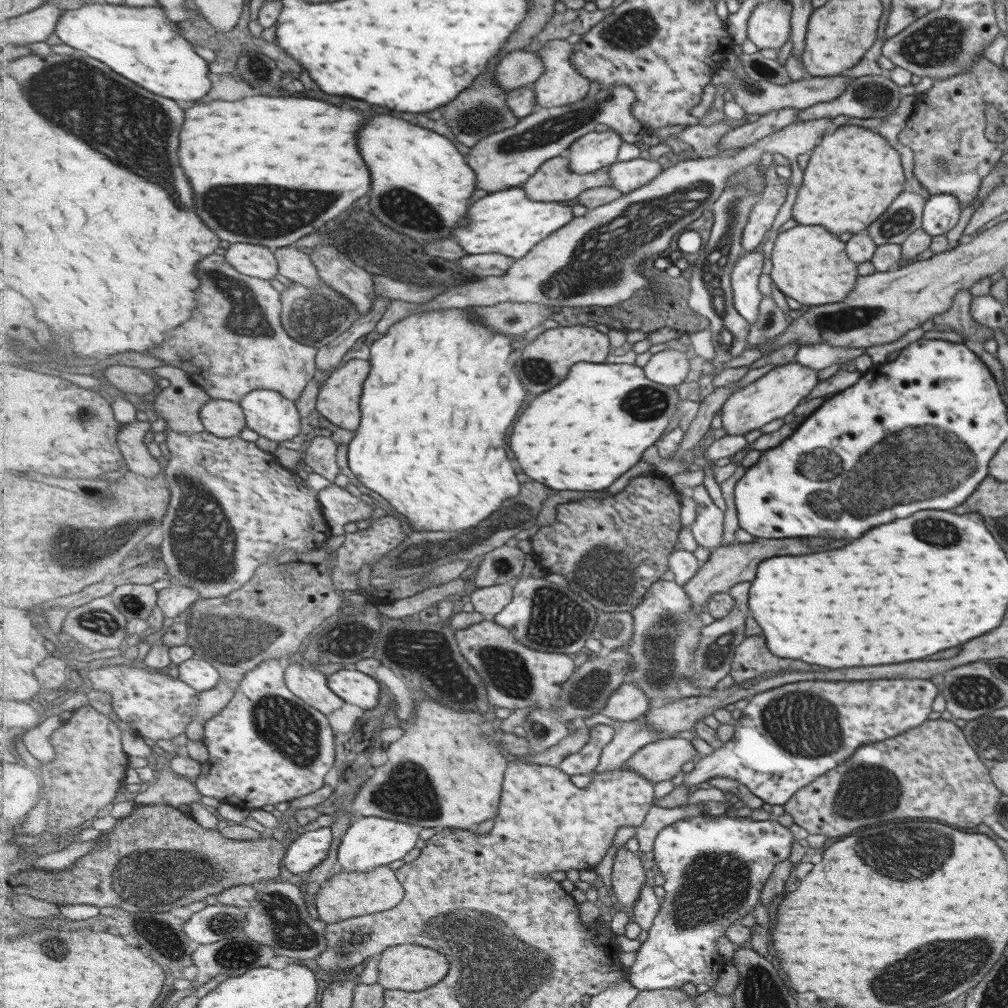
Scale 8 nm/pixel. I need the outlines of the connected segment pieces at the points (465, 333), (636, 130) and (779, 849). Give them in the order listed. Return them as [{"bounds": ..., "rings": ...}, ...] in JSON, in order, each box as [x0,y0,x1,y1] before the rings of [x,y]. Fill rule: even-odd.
[{"bounds":[348,309,527,532],"rings":[[[449,309],[445,311],[413,311],[409,317],[399,321],[390,328],[390,331],[370,347],[370,363],[372,369],[364,385],[362,396],[362,424],[350,442],[348,459],[351,470],[359,480],[370,490],[379,494],[388,501],[394,509],[401,513],[412,525],[413,530],[419,532],[461,532],[473,528],[493,516],[505,500],[519,496],[521,482],[513,468],[513,462],[507,454],[505,434],[509,432],[517,412],[523,408],[527,400],[527,390],[523,382],[517,378],[513,364],[509,362],[513,354],[513,340],[510,334],[496,332],[481,323],[481,317],[467,309]]]},{"bounds":[466,85,648,193],"rings":[[[615,85],[612,88],[601,88],[593,97],[585,97],[583,100],[575,102],[575,104],[555,108],[538,106],[533,114],[522,118],[517,126],[486,136],[476,145],[470,146],[470,153],[466,155],[466,161],[477,174],[476,188],[485,190],[487,193],[494,193],[507,190],[513,186],[524,185],[547,160],[567,154],[570,146],[576,140],[590,133],[593,124],[606,124],[611,129],[616,130],[625,141],[644,144],[648,140],[648,135],[645,126],[634,115],[634,104],[637,100],[638,97],[635,96],[635,91],[627,85]]]},{"bounds":[629,813,793,991],"rings":[[[705,813],[697,816],[686,817],[685,819],[677,820],[673,824],[669,824],[663,828],[659,834],[654,846],[655,867],[660,870],[663,875],[663,896],[662,906],[659,914],[656,916],[655,922],[648,930],[649,935],[647,940],[639,947],[636,963],[631,966],[629,972],[629,981],[633,983],[635,988],[640,991],[653,990],[657,988],[681,988],[683,984],[691,982],[691,984],[705,984],[710,990],[713,990],[719,974],[723,972],[725,964],[727,964],[727,956],[723,956],[723,940],[727,940],[727,932],[731,932],[731,928],[735,928],[735,924],[741,924],[743,916],[755,910],[755,904],[761,904],[761,886],[771,874],[773,867],[777,862],[785,860],[789,856],[791,850],[791,842],[793,842],[793,834],[788,828],[783,828],[781,824],[775,821],[774,817],[768,820],[749,820],[739,817],[733,818],[727,815],[712,816]]]}]

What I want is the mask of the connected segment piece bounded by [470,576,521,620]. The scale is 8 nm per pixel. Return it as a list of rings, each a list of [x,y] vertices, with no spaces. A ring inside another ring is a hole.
[[[520,577],[502,585],[477,588],[470,595],[475,610],[485,615],[487,619],[493,620],[508,604],[511,604]]]

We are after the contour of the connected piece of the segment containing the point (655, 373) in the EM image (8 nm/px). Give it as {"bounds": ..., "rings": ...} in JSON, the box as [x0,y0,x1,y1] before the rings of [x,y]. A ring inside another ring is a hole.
{"bounds":[644,348,691,387],"rings":[[[667,348],[654,354],[644,366],[647,378],[659,384],[675,387],[690,378],[691,364],[685,353]]]}

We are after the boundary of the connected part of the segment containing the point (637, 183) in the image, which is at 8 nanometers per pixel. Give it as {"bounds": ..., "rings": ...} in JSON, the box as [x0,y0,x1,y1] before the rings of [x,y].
{"bounds":[610,158,665,193],"rings":[[[641,158],[629,161],[618,161],[610,166],[610,177],[615,188],[624,193],[649,184],[663,172],[665,164],[661,159]]]}

